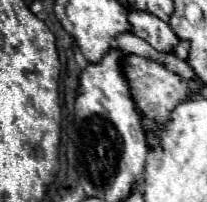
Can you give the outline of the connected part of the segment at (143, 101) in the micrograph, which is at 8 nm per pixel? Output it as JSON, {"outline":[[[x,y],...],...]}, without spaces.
{"outline":[[[125,55],[123,59],[123,71],[131,87],[131,95],[135,99],[135,105],[141,115],[153,115],[153,119],[165,119],[169,111],[183,101],[189,101],[189,83],[181,79],[179,75],[167,71],[161,63],[143,59],[137,55]]]}

